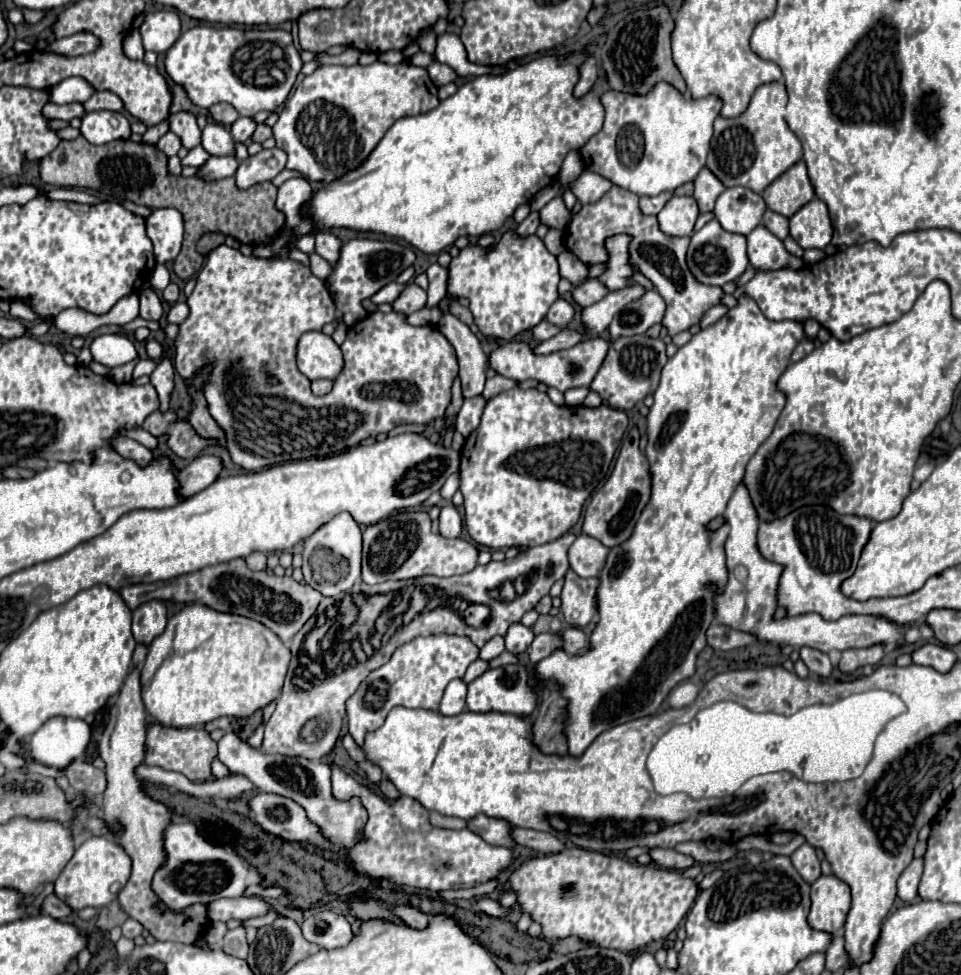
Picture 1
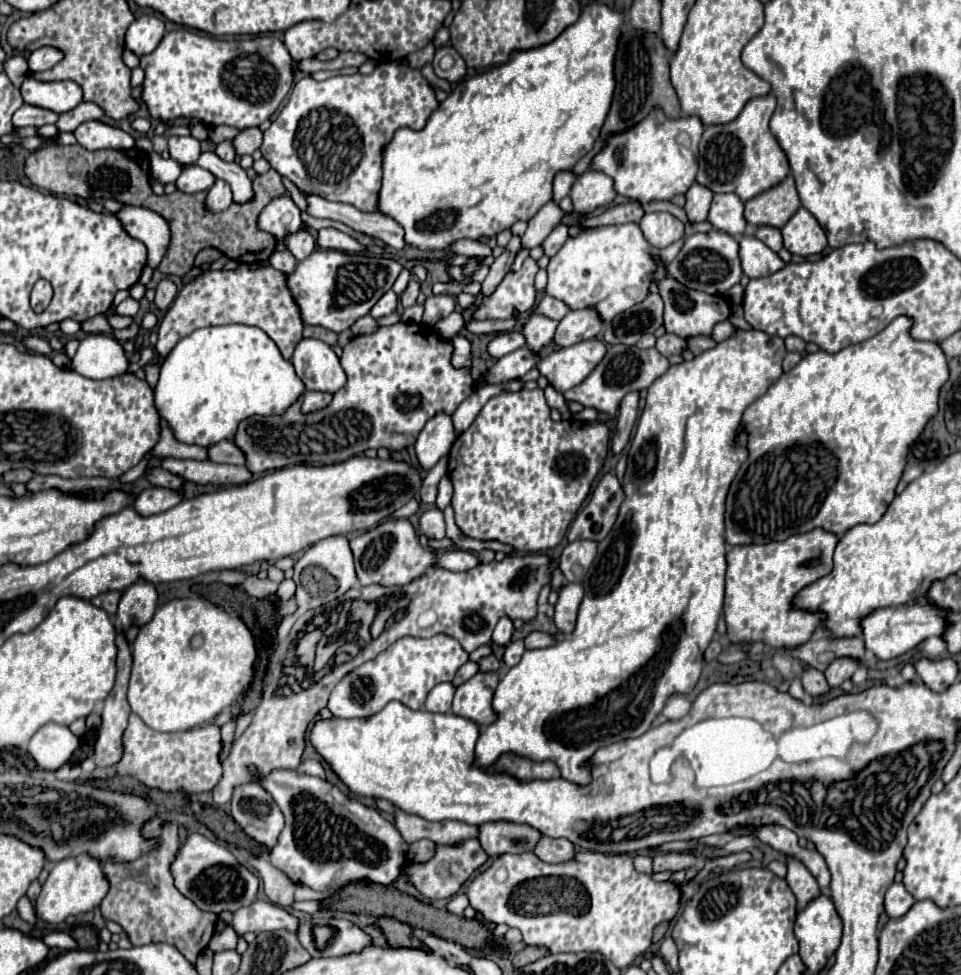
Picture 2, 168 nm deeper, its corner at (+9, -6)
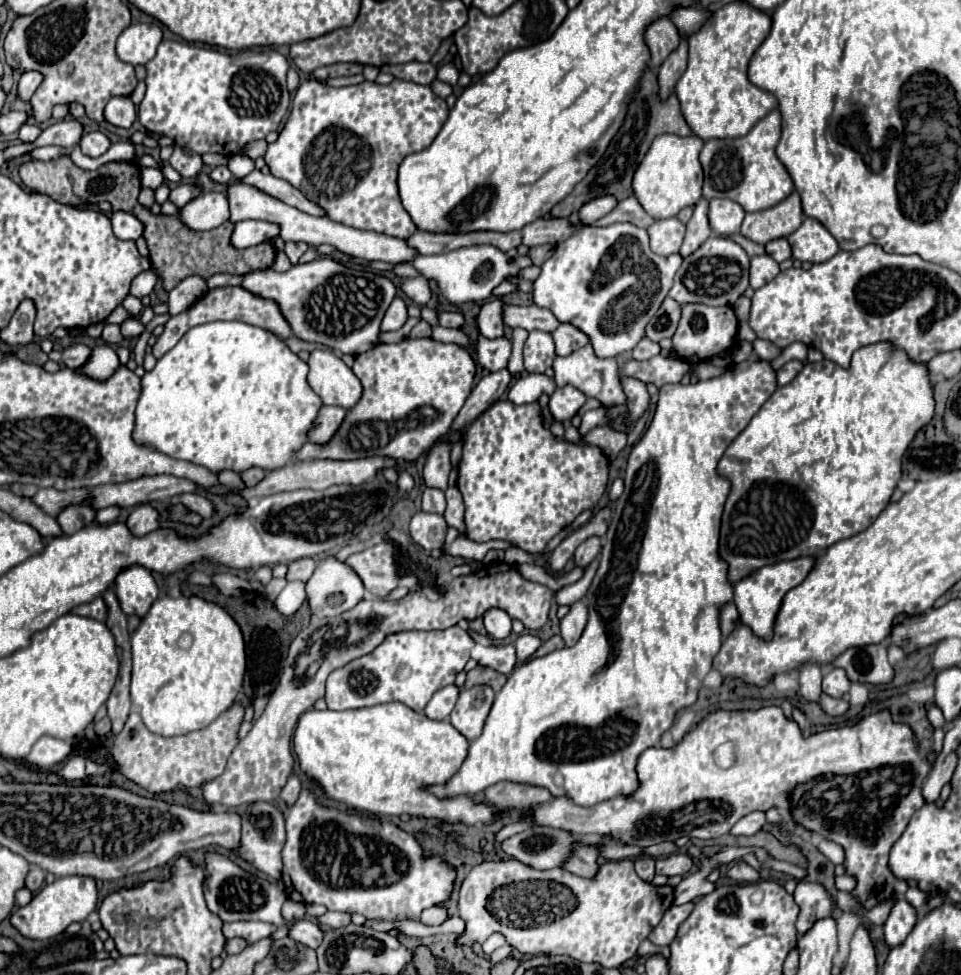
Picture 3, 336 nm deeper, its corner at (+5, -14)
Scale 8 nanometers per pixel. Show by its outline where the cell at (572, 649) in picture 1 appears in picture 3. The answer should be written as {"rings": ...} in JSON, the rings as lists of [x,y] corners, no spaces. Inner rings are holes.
{"rings":[[[521,634],[515,642],[515,648],[517,648],[517,658],[523,662],[527,660],[529,656],[533,656],[537,652],[537,648],[541,646],[541,638],[533,636],[533,634]]]}

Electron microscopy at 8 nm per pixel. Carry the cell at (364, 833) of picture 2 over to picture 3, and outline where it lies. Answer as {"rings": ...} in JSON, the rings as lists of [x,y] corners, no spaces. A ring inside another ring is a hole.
{"rings":[[[303,788],[297,802],[287,806],[287,842],[283,846],[283,882],[287,896],[303,904],[323,904],[327,910],[359,912],[365,918],[385,920],[417,920],[421,912],[449,898],[453,890],[455,870],[441,858],[425,858],[415,838],[395,824],[385,820],[369,820],[363,816],[347,814],[337,808],[329,808],[317,802],[317,796]]]}

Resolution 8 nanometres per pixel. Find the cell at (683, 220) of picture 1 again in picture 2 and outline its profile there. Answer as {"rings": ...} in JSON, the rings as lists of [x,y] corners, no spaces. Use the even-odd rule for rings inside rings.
{"rings":[[[669,212],[645,214],[643,220],[639,222],[639,226],[641,226],[647,242],[655,248],[665,248],[665,246],[677,242],[679,238],[683,238],[683,232],[685,232],[683,222],[677,220]]]}

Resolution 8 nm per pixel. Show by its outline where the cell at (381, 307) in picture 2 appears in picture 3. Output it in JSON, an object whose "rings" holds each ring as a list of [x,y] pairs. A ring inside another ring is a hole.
{"rings":[[[397,296],[397,298],[391,302],[391,306],[387,308],[387,312],[385,312],[385,318],[383,318],[383,322],[381,322],[381,330],[383,330],[383,332],[399,330],[399,328],[405,324],[405,320],[407,320],[407,306],[405,306],[405,302]]]}

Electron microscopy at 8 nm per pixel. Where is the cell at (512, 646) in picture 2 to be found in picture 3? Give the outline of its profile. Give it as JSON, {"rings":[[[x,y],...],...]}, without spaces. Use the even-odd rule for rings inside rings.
{"rings":[[[507,644],[507,646],[489,646],[485,656],[479,660],[479,664],[491,666],[493,670],[497,670],[501,674],[511,674],[515,664],[517,664],[515,646],[513,644]]]}

